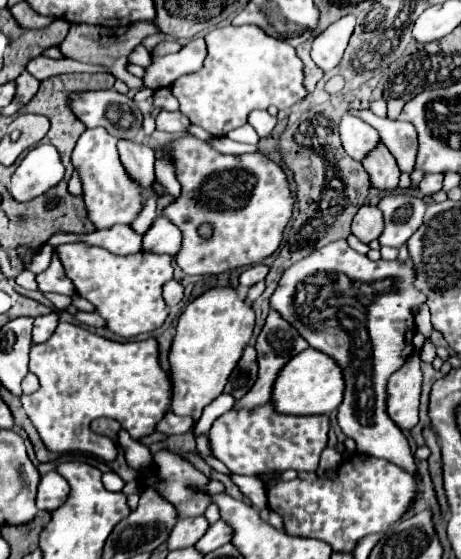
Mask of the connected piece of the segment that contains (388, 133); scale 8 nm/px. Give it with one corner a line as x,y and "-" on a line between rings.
370,109
368,111
352,111
362,121
370,123
374,129
378,129
384,145
390,149
394,159
398,161
398,167
402,173
414,171
416,151
418,151
418,139
416,129
404,121
392,121
392,119
380,119

